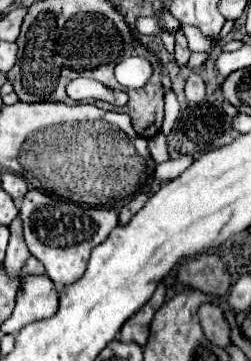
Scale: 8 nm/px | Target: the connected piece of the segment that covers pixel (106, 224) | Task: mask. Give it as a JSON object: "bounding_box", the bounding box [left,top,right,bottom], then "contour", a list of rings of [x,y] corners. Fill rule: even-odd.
{"bounding_box":[20,189,118,287],"contour":[[[36,189],[26,193],[20,205],[20,217],[30,253],[38,261],[42,261],[46,275],[54,281],[56,287],[64,287],[68,283],[78,281],[86,269],[90,251],[100,245],[118,225],[118,215],[114,209],[72,203],[56,195],[44,195]]]}

